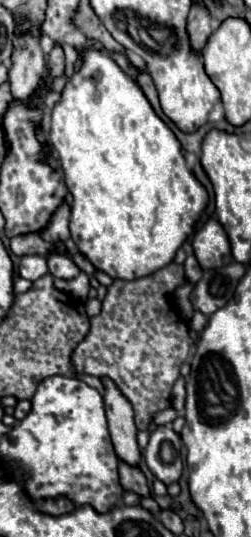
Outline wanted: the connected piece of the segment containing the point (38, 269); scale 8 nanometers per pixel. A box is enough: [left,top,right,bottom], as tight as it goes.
[19,256,47,282]

